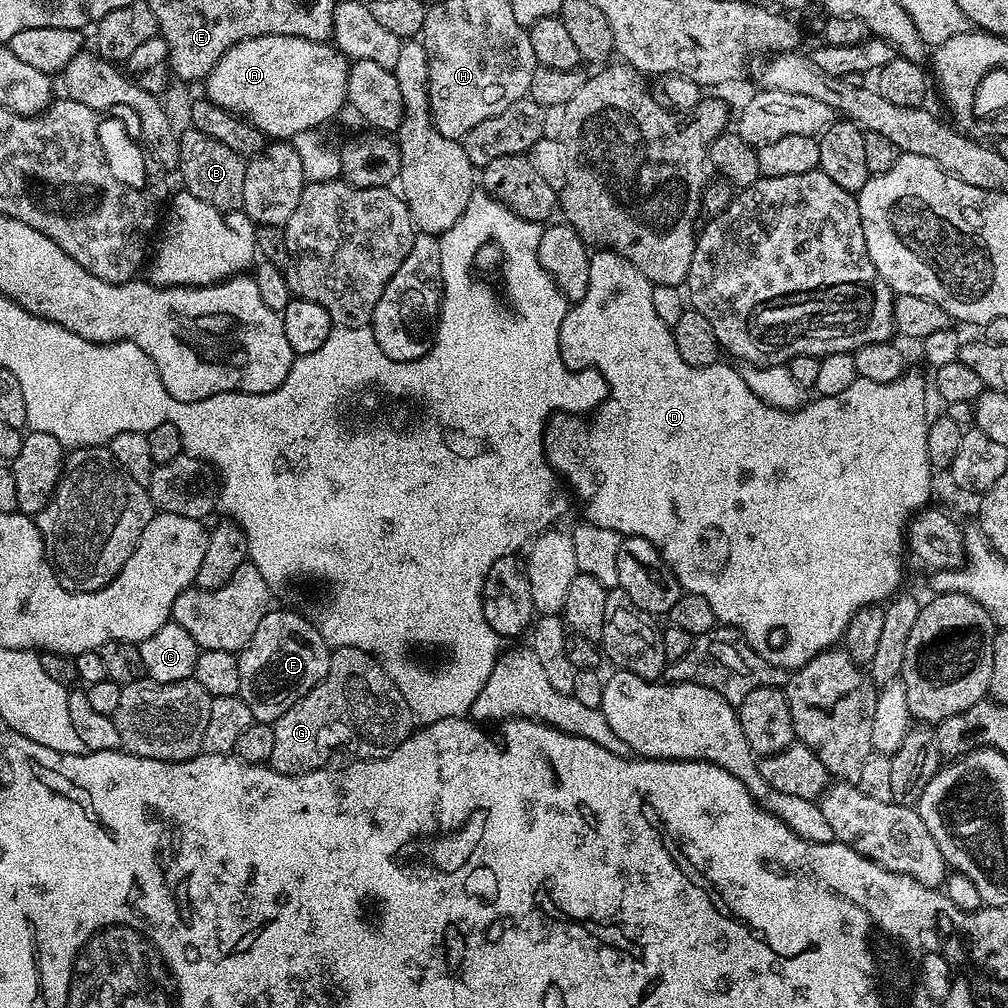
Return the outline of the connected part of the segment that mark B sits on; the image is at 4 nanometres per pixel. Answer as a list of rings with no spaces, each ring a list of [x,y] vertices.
[[[188,126],[180,132],[180,163],[178,173],[184,179],[183,187],[194,198],[210,202],[220,212],[239,212],[243,209],[243,191],[247,163],[245,157],[230,146],[222,146],[218,138],[210,138],[197,128]]]

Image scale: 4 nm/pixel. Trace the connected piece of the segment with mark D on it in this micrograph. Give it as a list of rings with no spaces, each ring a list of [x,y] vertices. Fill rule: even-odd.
[[[596,250],[591,253],[590,286],[586,286],[585,296],[577,304],[569,307],[566,318],[562,322],[562,326],[560,327],[560,353],[562,354],[562,362],[568,368],[573,370],[595,368],[596,371],[600,372],[602,378],[606,378],[606,382],[608,383],[608,397],[595,412],[591,413],[589,420],[592,421],[589,424],[584,421],[587,419],[577,418],[572,414],[553,415],[544,429],[544,455],[547,456],[549,464],[566,481],[567,487],[571,489],[574,496],[574,491],[576,491],[577,498],[584,503],[584,512],[588,515],[585,516],[587,523],[597,524],[606,530],[614,530],[620,533],[621,537],[641,536],[642,538],[646,538],[646,542],[650,542],[659,550],[661,558],[666,562],[666,566],[670,566],[674,578],[678,578],[681,589],[690,594],[698,594],[698,598],[706,598],[706,602],[710,602],[710,610],[714,610],[716,619],[721,625],[737,628],[744,635],[744,640],[749,646],[759,656],[766,658],[766,662],[770,662],[774,666],[785,670],[795,670],[806,662],[813,660],[820,653],[835,649],[843,641],[844,632],[850,626],[850,622],[859,608],[883,605],[901,591],[900,583],[904,580],[903,553],[905,554],[906,552],[906,525],[917,512],[921,511],[931,501],[928,499],[932,496],[932,475],[934,475],[934,469],[930,462],[930,454],[926,454],[926,434],[928,433],[930,415],[928,416],[928,396],[924,393],[924,380],[918,373],[912,372],[912,370],[905,371],[904,375],[894,382],[870,382],[869,380],[857,378],[850,386],[846,387],[846,390],[839,391],[838,394],[833,394],[830,397],[817,395],[813,398],[814,400],[809,399],[795,410],[771,408],[769,404],[762,402],[762,398],[758,398],[752,393],[750,386],[746,386],[739,367],[737,369],[731,368],[730,365],[724,364],[725,362],[717,362],[710,366],[695,368],[686,362],[682,362],[682,358],[678,354],[678,346],[674,346],[671,327],[666,322],[662,322],[662,318],[658,318],[657,312],[654,311],[654,302],[652,301],[653,287],[652,281],[644,277],[642,270],[635,268],[632,263],[626,258],[622,258],[618,253],[607,250]]]

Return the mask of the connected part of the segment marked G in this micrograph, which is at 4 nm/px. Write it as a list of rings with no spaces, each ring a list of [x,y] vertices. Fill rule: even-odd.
[[[338,648],[330,658],[330,670],[326,670],[326,678],[322,678],[322,682],[318,682],[310,694],[294,702],[294,706],[290,706],[290,710],[286,710],[286,714],[272,724],[274,750],[270,753],[270,767],[287,776],[301,776],[325,767],[331,761],[328,759],[339,752],[344,758],[377,760],[389,756],[413,728],[414,717],[410,706],[379,660],[357,648]]]

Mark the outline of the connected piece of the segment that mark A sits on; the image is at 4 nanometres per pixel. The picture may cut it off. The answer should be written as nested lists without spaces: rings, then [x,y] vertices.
[[[259,36],[258,38],[250,38],[249,40],[240,40],[234,46],[230,46],[230,50],[226,50],[226,54],[222,54],[222,58],[218,58],[218,62],[214,66],[214,70],[210,70],[210,74],[203,81],[202,87],[205,88],[207,99],[212,100],[218,106],[222,106],[228,112],[233,112],[242,120],[247,120],[253,124],[258,130],[264,132],[265,137],[271,138],[273,141],[291,141],[294,134],[302,134],[302,130],[310,130],[311,128],[319,129],[320,124],[324,124],[327,120],[332,120],[340,112],[340,107],[345,107],[348,98],[348,70],[350,61],[347,56],[343,56],[339,50],[328,42],[319,40],[307,40],[306,38],[298,38],[297,36]]]

